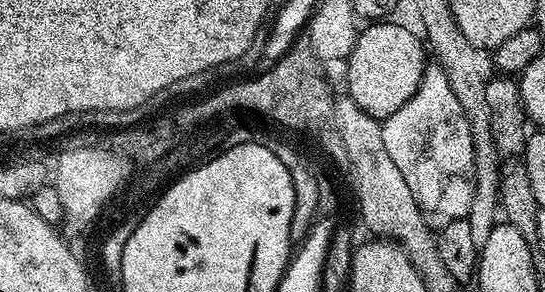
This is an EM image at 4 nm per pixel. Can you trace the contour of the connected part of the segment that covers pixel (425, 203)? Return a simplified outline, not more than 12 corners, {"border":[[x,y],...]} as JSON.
{"border":[[436,64],[381,122],[425,223],[468,218],[467,116]]}

